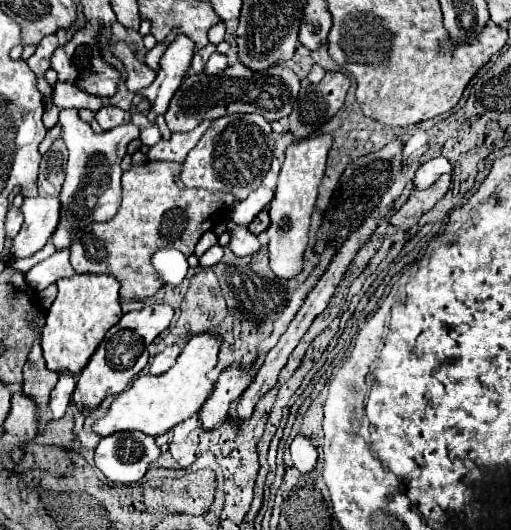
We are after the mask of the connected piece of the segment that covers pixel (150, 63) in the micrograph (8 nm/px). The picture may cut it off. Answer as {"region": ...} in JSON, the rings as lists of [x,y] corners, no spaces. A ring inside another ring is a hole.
{"region":[[[174,28],[170,34],[167,36],[166,40],[162,43],[157,43],[155,47],[149,50],[146,54],[145,63],[148,67],[154,70],[156,73],[159,70],[159,60],[161,56],[164,54],[167,46],[175,39],[177,36],[178,28]]]}

